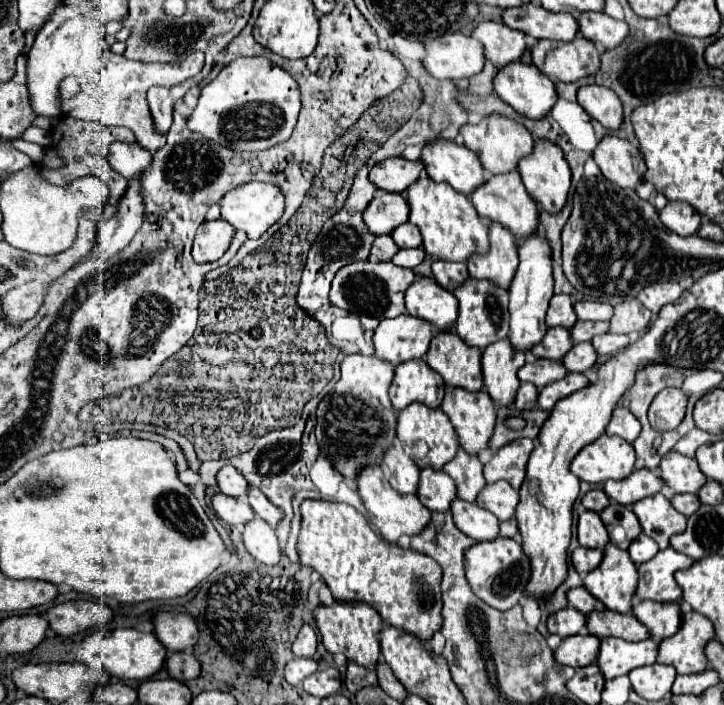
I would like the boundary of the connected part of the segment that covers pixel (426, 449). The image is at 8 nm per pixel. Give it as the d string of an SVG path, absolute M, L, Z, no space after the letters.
M411 403L405 411L397 415L397 439L401 441L405 453L419 465L419 467L433 467L441 469L447 461L453 459L457 453L457 435L453 435L453 425L449 423L447 415L437 407L437 411L429 411L429 407L421 403Z

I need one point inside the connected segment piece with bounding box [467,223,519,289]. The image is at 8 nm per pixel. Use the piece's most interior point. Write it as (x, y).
(499, 263)

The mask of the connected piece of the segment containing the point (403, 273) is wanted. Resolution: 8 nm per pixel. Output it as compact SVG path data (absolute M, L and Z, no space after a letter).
M371 261L349 263L337 271L333 285L331 285L329 299L335 307L341 307L355 315L369 315L377 319L397 317L405 313L403 295L413 281L415 281L415 273L411 269L397 267L391 261L387 263L371 263Z

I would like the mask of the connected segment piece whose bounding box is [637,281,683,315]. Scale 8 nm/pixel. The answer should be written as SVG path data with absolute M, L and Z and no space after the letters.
M665 281L665 283L651 283L647 287L643 287L637 295L637 299L653 313L657 315L659 309L665 305L665 303L671 303L671 301L677 301L683 293L683 287L679 287L679 283L675 281Z

